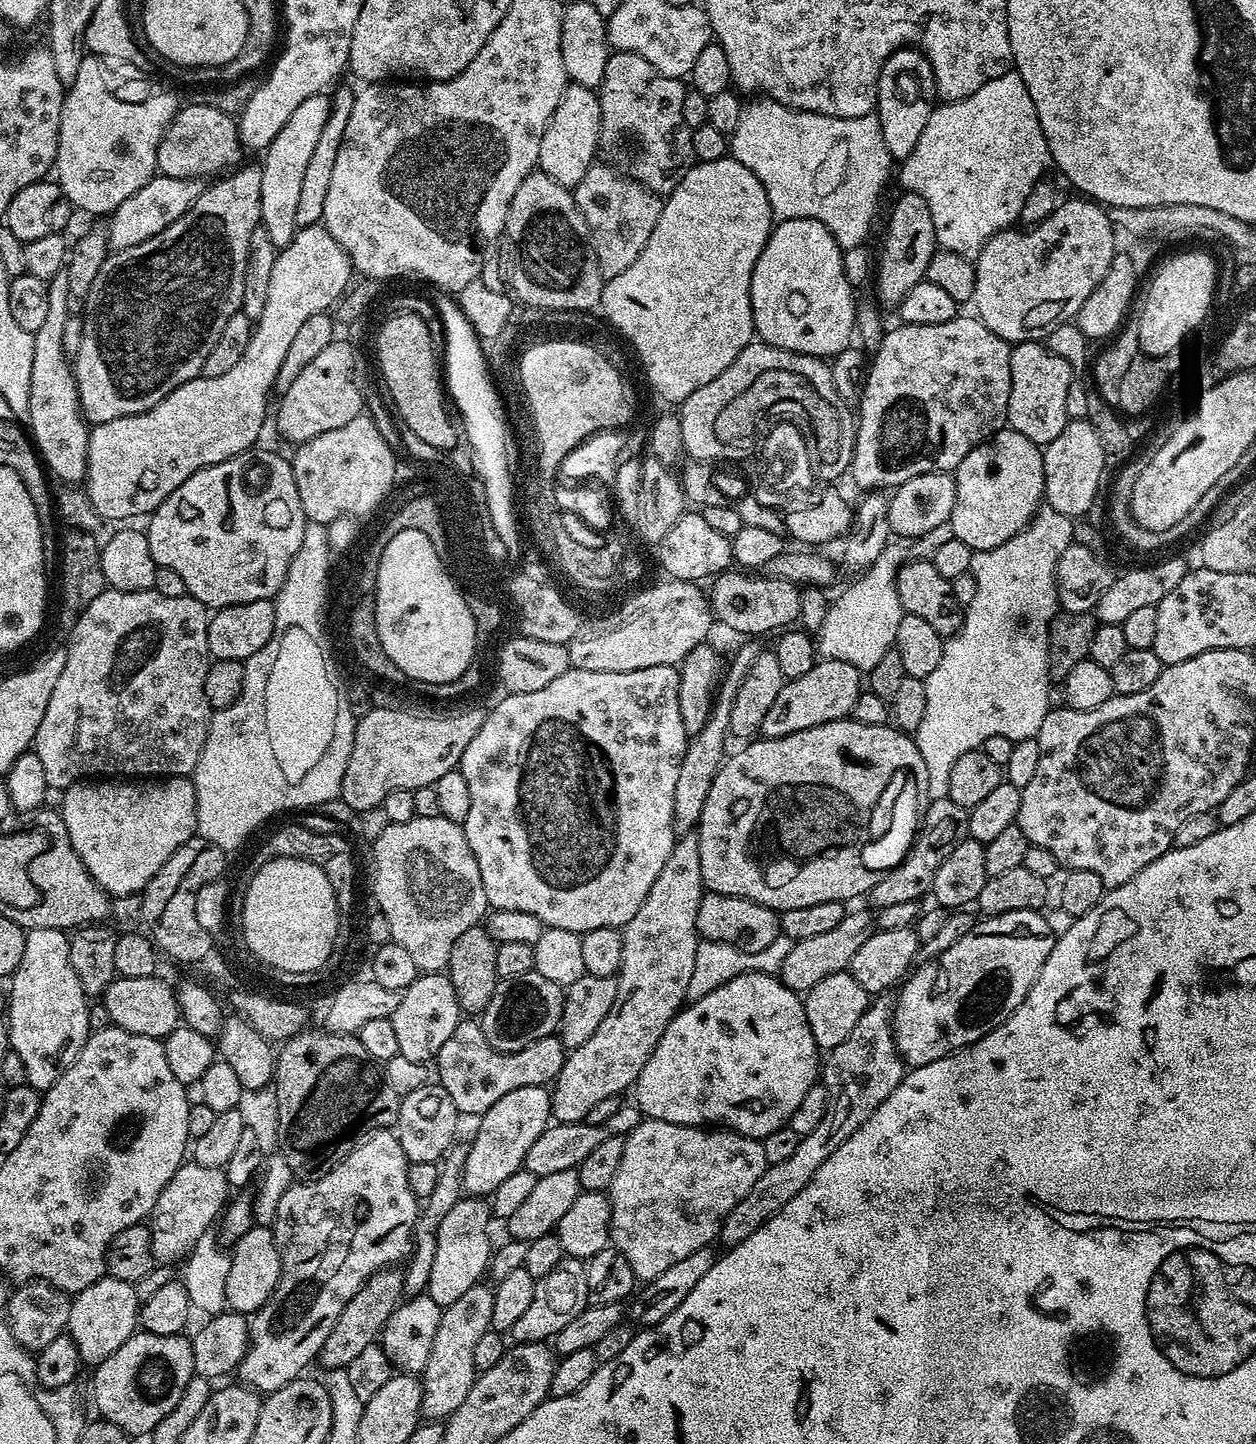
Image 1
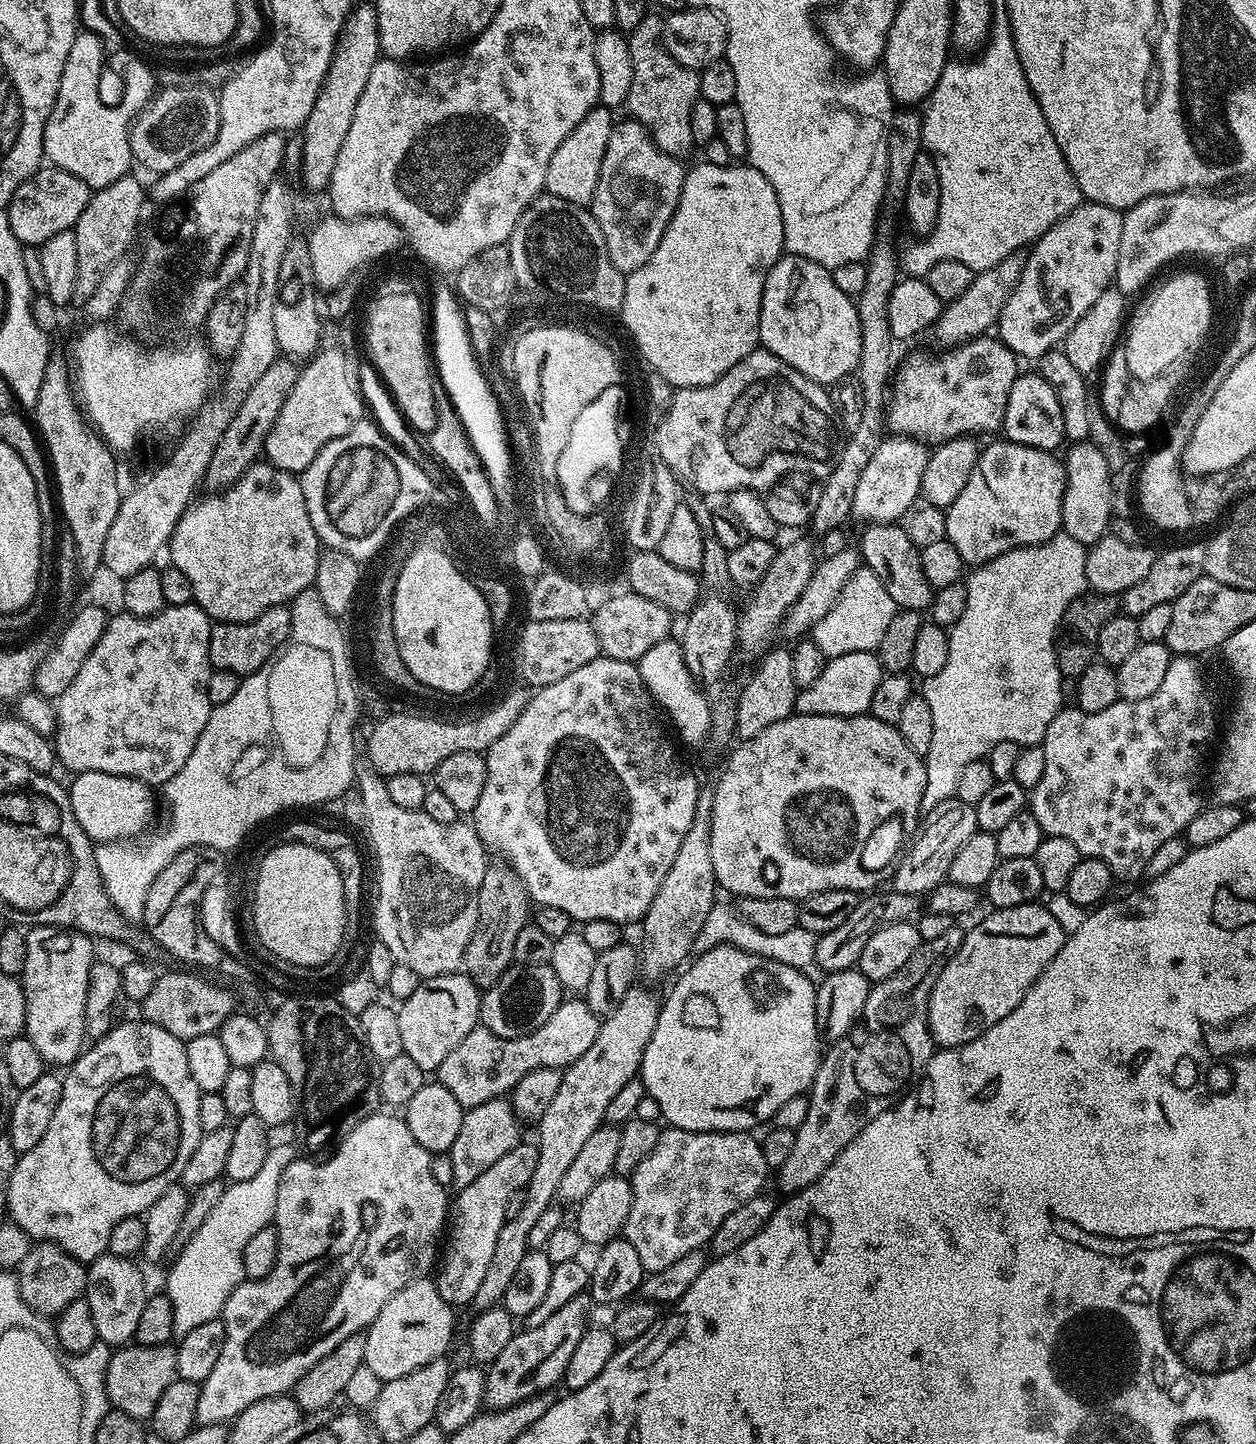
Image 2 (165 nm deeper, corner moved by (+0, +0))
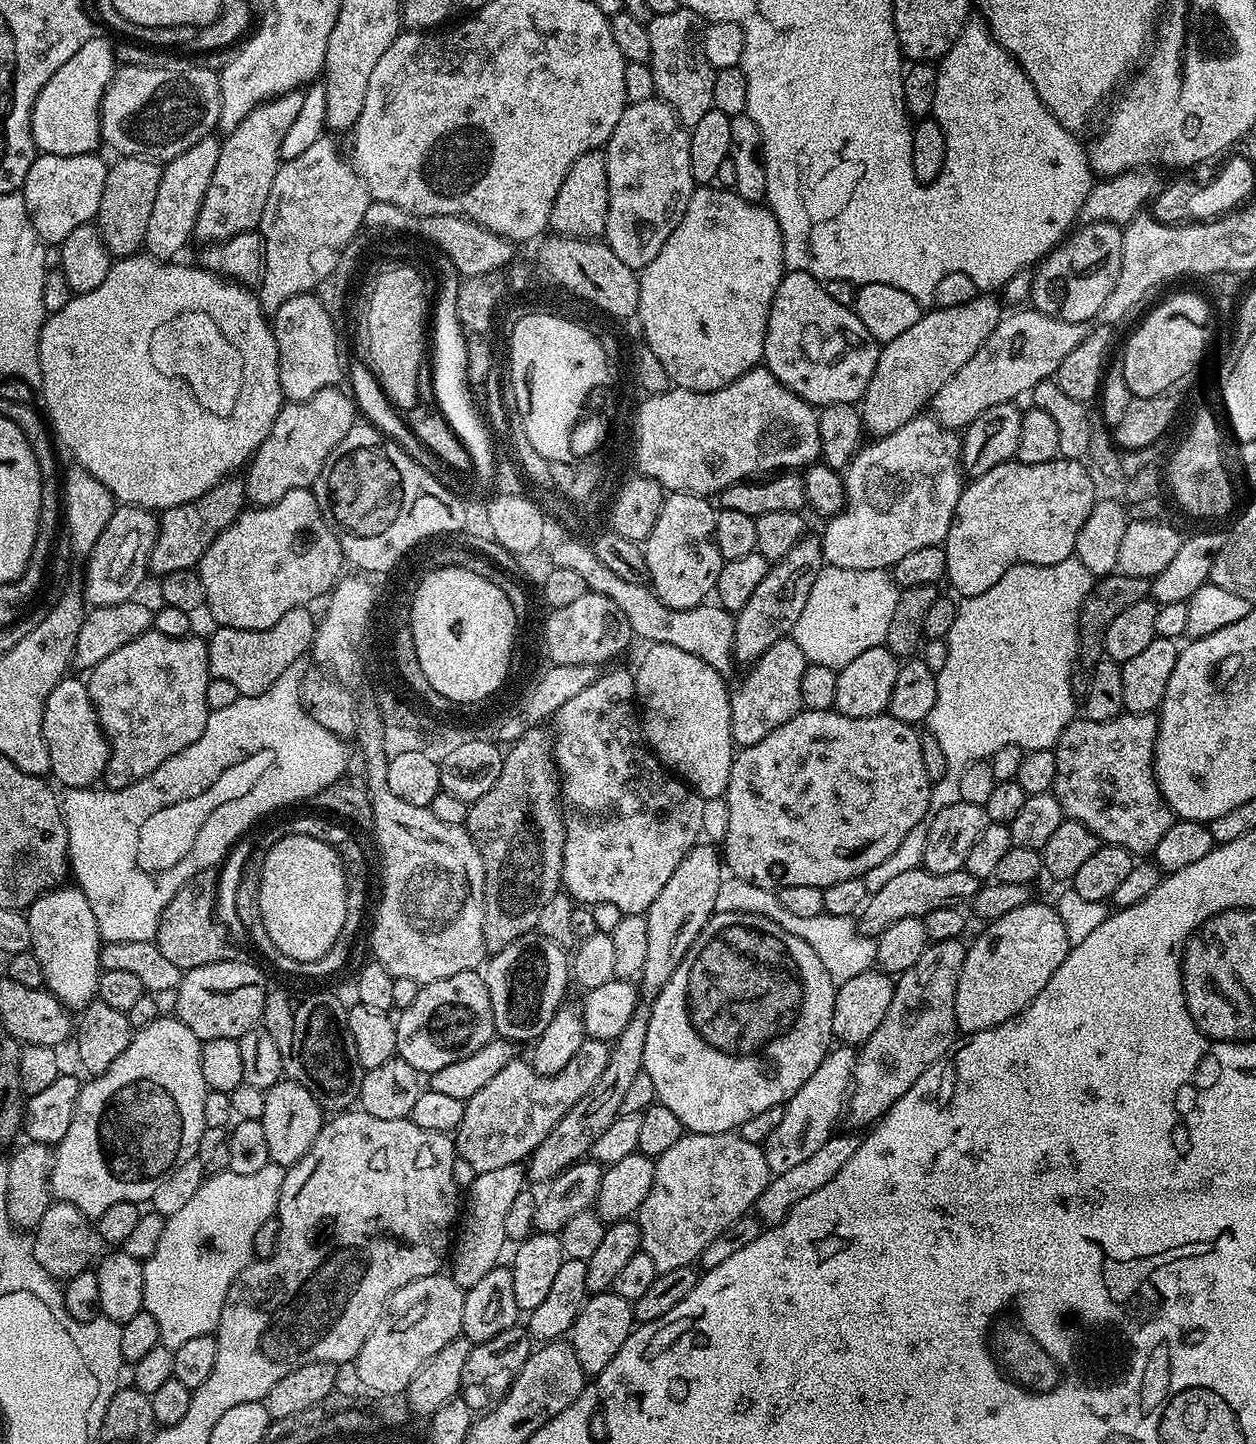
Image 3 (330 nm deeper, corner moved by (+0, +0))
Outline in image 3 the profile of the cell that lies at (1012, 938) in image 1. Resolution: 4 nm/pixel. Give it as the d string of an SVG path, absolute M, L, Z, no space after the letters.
M1029 902L1018 906L1018 910L1010 910L1010 914L1002 914L1000 920L991 921L985 927L988 929L973 944L967 945L954 994L954 1018L961 1033L981 1032L1014 1018L1050 982L1054 970L1062 966L1070 947L1068 928L1050 905L1036 903Z

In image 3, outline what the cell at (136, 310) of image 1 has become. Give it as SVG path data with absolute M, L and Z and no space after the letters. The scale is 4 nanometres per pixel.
M300 90L275 96L265 104L259 104L254 110L250 110L250 114L242 118L242 122L235 130L223 137L218 154L218 166L214 166L214 178L210 178L206 198L202 198L202 206L198 210L194 233L197 241L200 239L200 242L215 242L230 238L234 234L259 229L262 210L266 210L266 198L270 198L270 185L273 184L274 174L278 174L282 163L280 154L282 141L290 131L290 125L298 119L298 113L302 110L303 97L304 92Z

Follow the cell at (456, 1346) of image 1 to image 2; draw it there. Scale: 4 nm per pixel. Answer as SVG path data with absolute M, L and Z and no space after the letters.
M633 986L618 1002L616 1009L603 1017L598 1038L578 1058L578 1062L563 1069L562 1086L558 1086L558 1094L554 1094L550 1106L546 1106L546 1114L542 1114L538 1121L540 1140L538 1139L538 1166L534 1166L534 1174L530 1174L530 1182L524 1189L524 1201L518 1214L507 1217L498 1230L498 1243L494 1246L494 1254L490 1258L490 1267L481 1284L478 1294L474 1294L471 1307L476 1312L487 1308L497 1307L506 1294L506 1286L514 1278L522 1258L530 1251L528 1239L530 1229L538 1223L538 1218L546 1214L546 1210L553 1207L557 1199L556 1191L562 1182L566 1170L570 1170L574 1158L582 1151L582 1146L604 1124L606 1105L618 1095L618 1090L626 1086L626 1082L637 1079L640 1063L646 1054L646 1046L654 1034L654 1026L658 1022L661 997L655 996L648 988Z

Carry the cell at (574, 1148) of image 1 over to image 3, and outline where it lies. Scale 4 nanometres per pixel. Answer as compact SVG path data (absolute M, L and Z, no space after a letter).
M523 1163L477 1172L474 1182L466 1190L462 1219L450 1248L450 1275L458 1287L465 1290L473 1288L479 1280L486 1278L486 1274L490 1274L490 1270L494 1270L501 1263L500 1255L503 1254L504 1244L506 1245L508 1240L506 1213L514 1203L514 1198L518 1198L518 1194L525 1191L525 1188L526 1168Z

